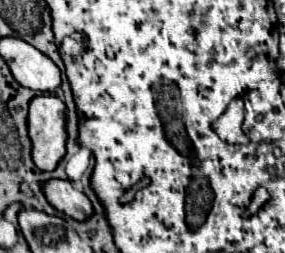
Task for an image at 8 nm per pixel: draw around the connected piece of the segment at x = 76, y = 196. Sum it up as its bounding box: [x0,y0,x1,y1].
[42,180,92,220]

